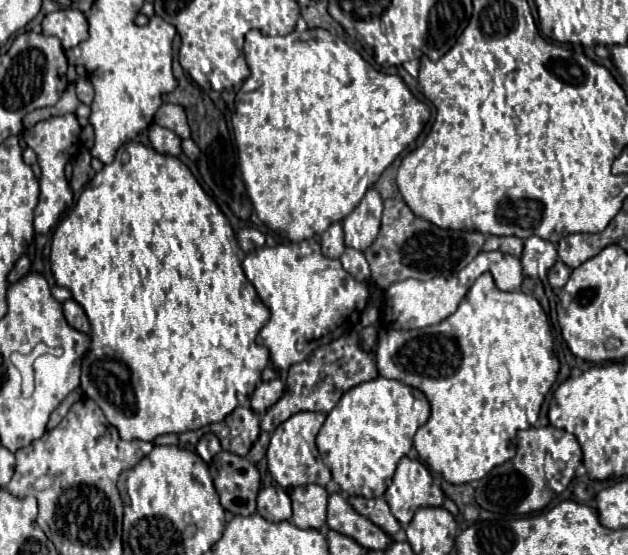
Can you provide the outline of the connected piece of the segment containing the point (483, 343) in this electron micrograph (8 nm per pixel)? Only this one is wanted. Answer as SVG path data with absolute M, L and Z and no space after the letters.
M483 273L481 277L477 277L477 281L469 289L469 293L463 297L463 301L459 303L457 311L453 315L449 315L445 321L441 321L439 325L431 325L431 327L423 327L423 329L407 329L407 331L395 331L395 329L381 331L379 333L379 343L377 343L377 369L379 369L379 373L383 377L403 381L405 385L415 387L415 389L425 393L425 397L431 403L431 417L429 417L429 421L425 425L421 425L417 429L415 439L413 439L413 447L417 449L419 457L433 471L437 471L437 473L441 473L445 477L445 481L461 485L461 483L471 483L475 479L483 479L493 467L509 461L515 455L515 449L517 449L515 447L515 435L517 435L519 429L529 429L537 421L541 403L543 403L545 395L549 393L551 385L557 379L559 361L557 361L557 357L553 353L553 339L551 339L551 331L549 331L549 321L547 321L547 315L541 309L539 301L535 297L531 297L531 295L525 295L523 291L511 291L511 293L509 291L501 291L501 289L497 289L493 277L489 273Z

